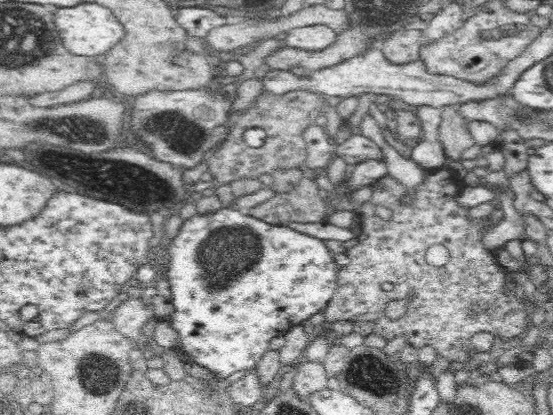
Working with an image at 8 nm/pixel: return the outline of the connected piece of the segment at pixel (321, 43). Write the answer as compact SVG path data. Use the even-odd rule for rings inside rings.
M321 23L290 28L287 31L285 45L318 50L331 45L336 40L337 34L335 28Z

